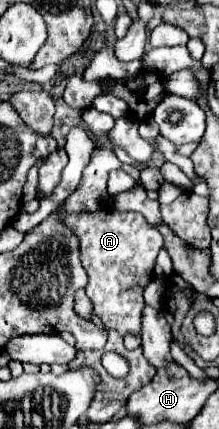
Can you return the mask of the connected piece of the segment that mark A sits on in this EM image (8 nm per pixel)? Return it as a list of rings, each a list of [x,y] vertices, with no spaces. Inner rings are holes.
[[[63,202],[53,210],[61,222],[75,232],[81,248],[81,264],[89,276],[87,296],[93,302],[95,314],[107,328],[115,328],[121,334],[141,330],[143,290],[153,280],[153,266],[157,252],[163,246],[161,232],[151,226],[141,212],[121,212],[107,204],[95,212],[65,214]]]

